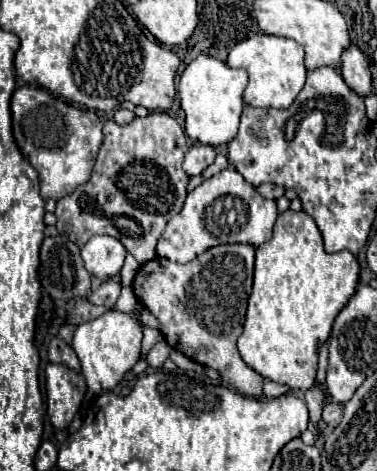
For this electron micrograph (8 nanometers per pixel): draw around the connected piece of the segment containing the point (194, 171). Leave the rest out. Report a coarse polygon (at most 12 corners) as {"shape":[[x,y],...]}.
{"shape":[[193,146],[185,154],[183,170],[201,174],[215,160],[215,148]]}

